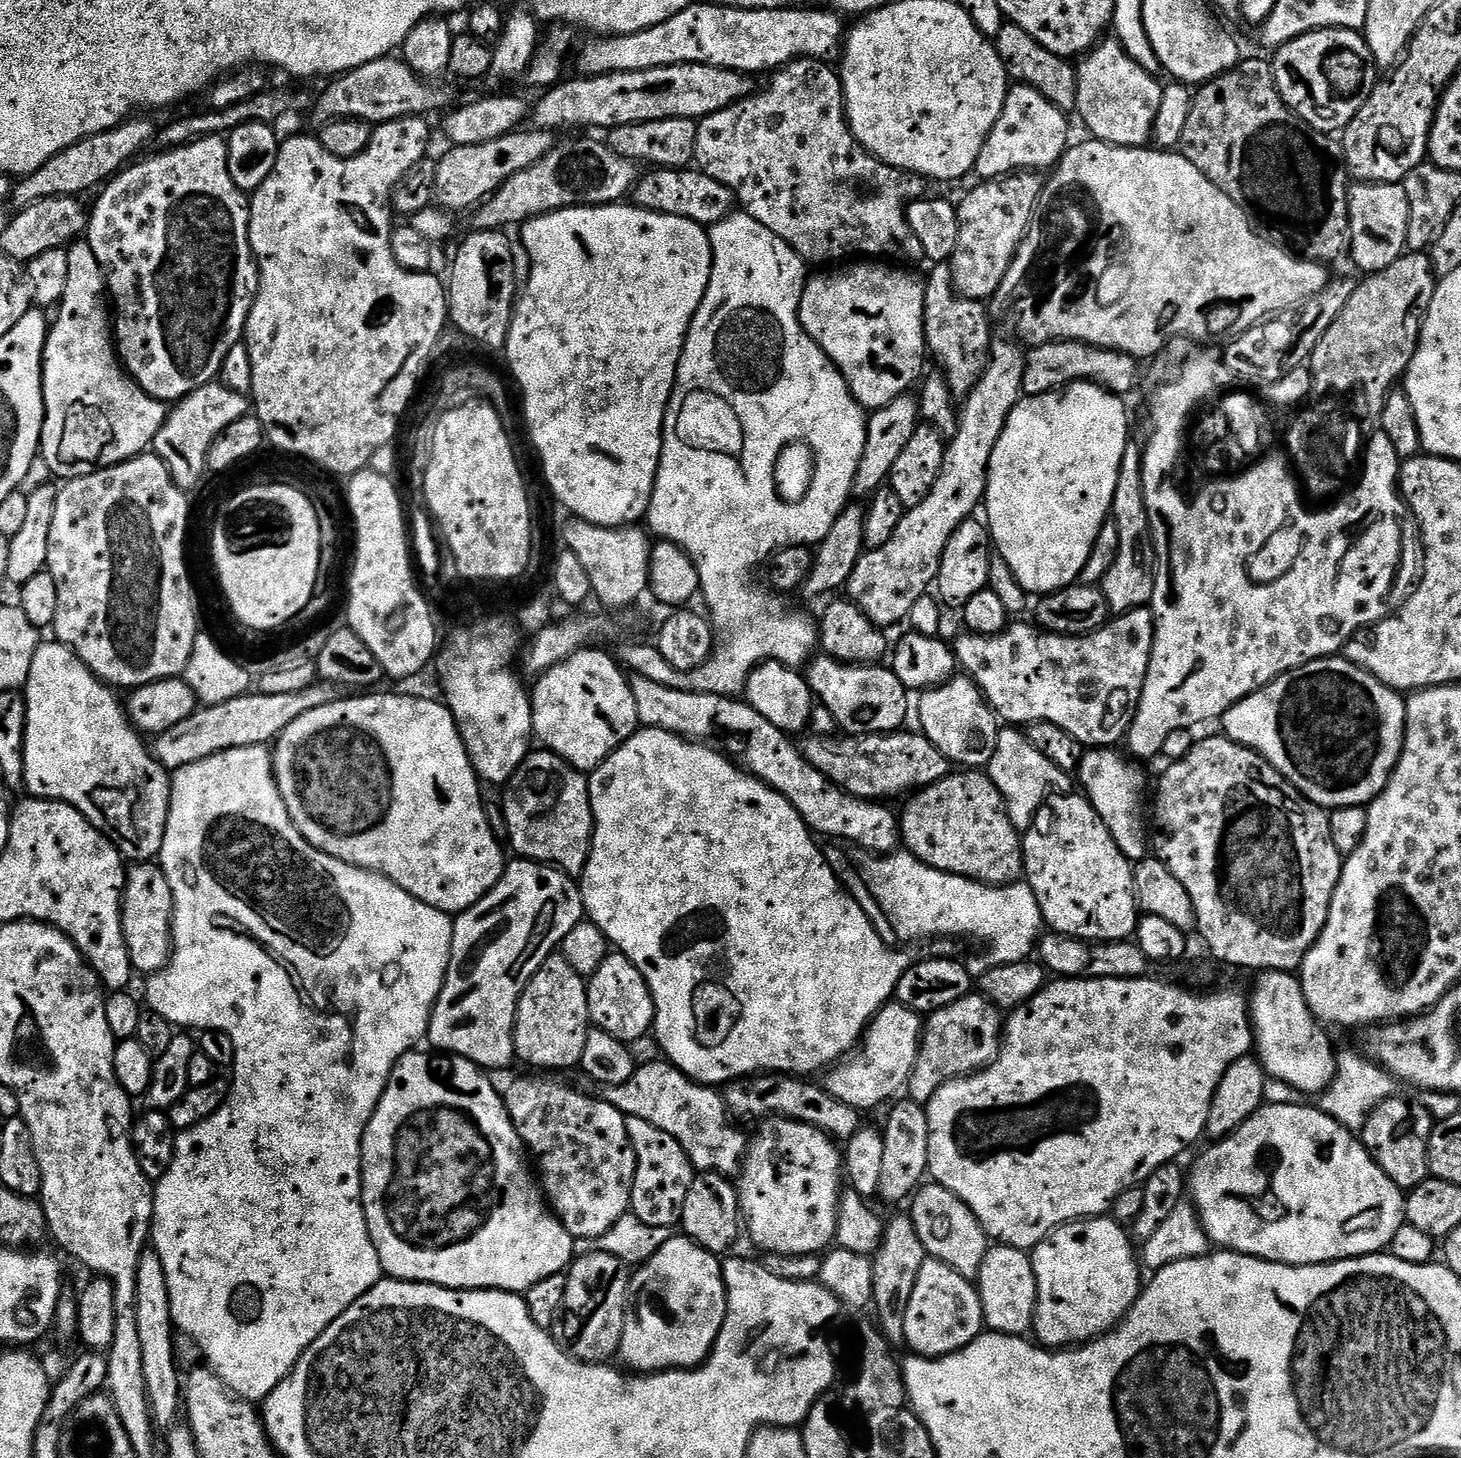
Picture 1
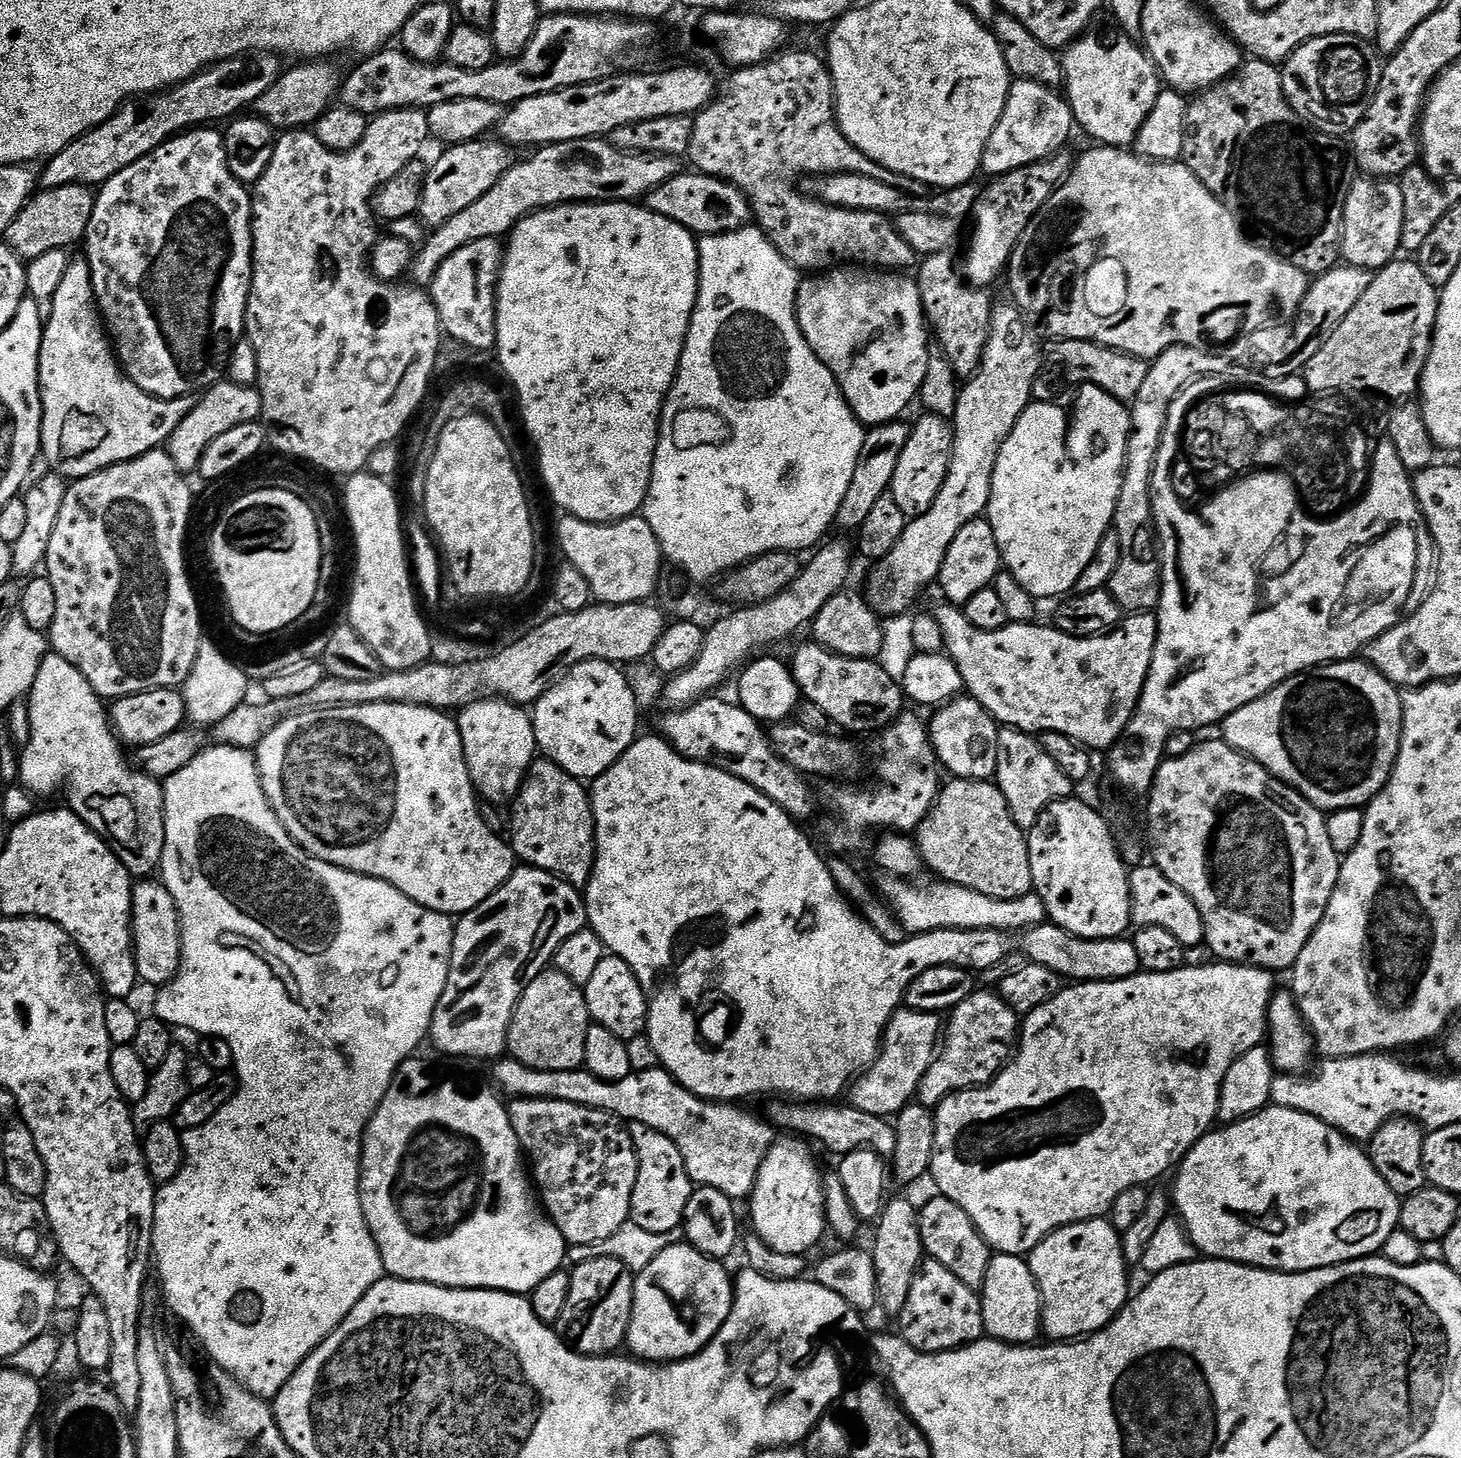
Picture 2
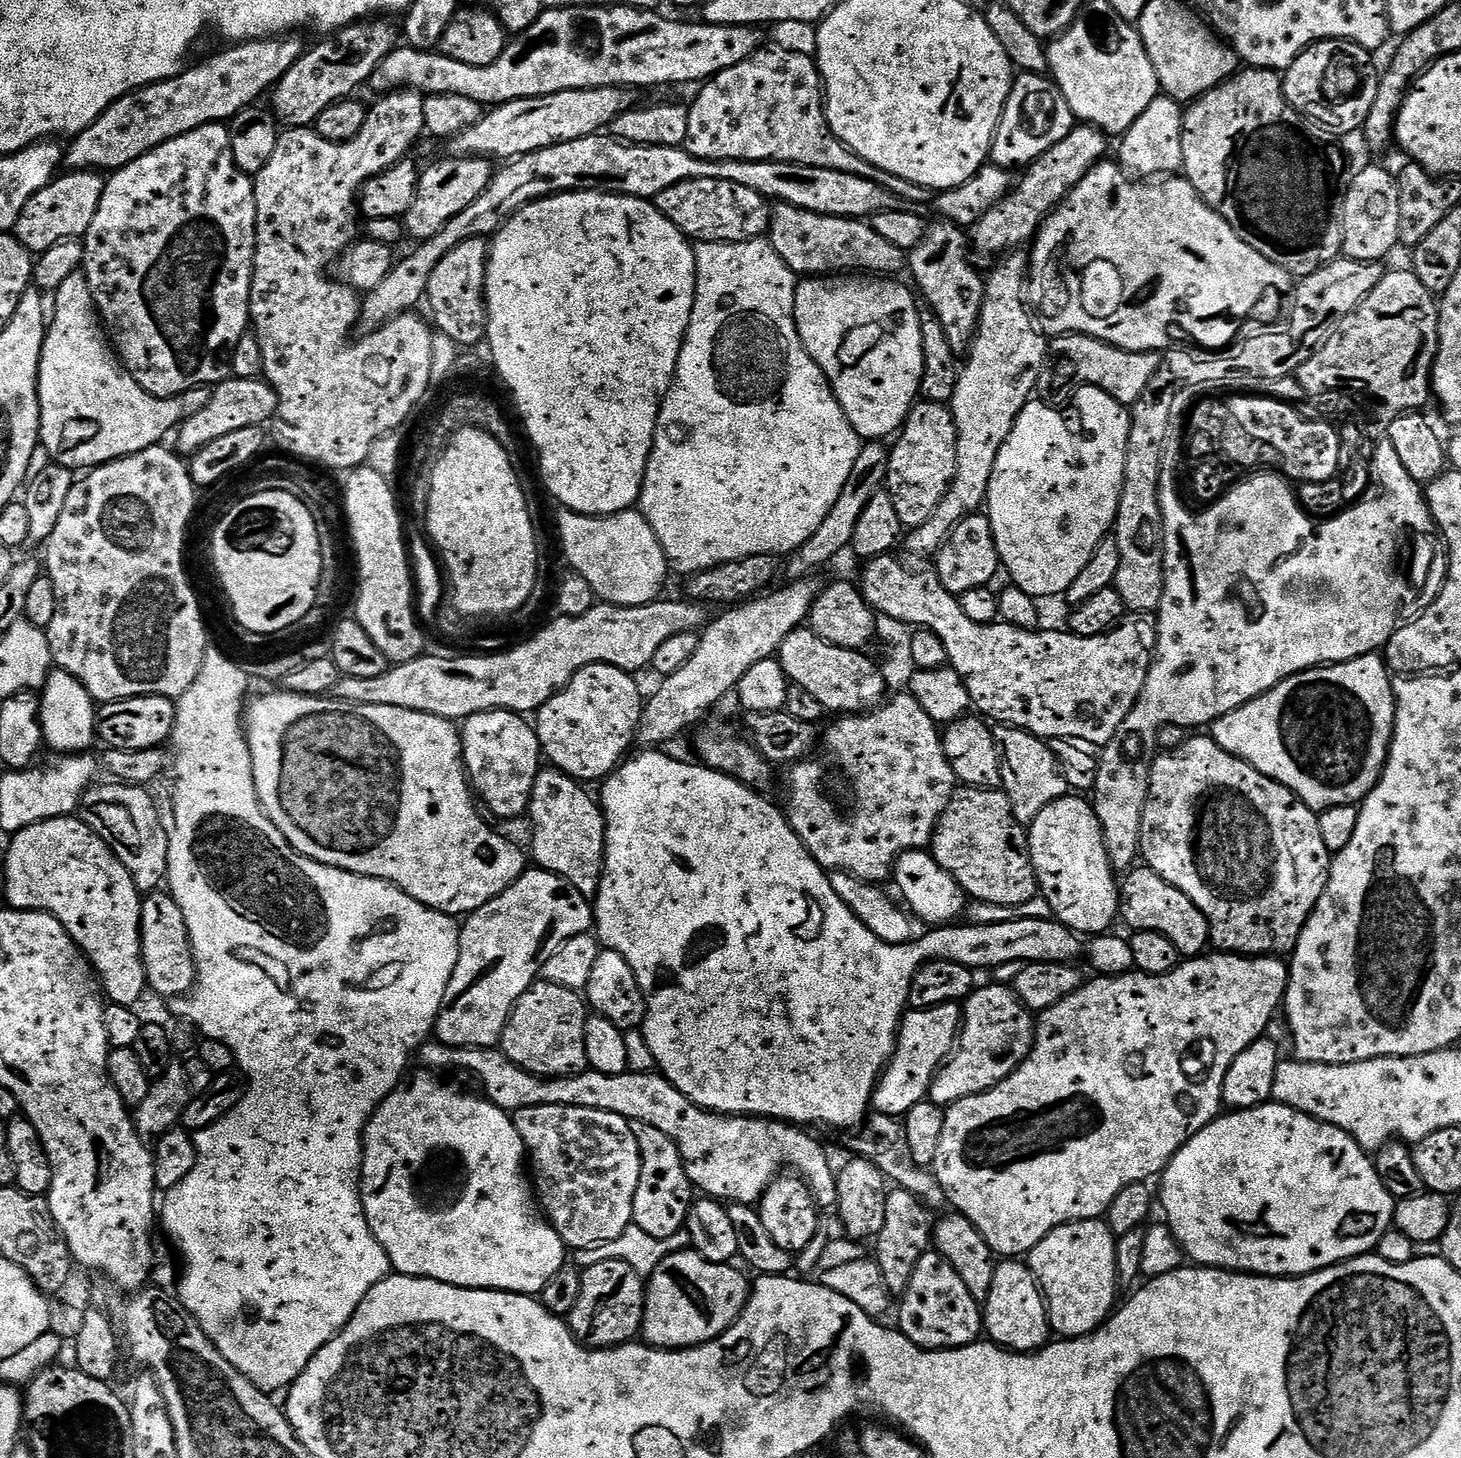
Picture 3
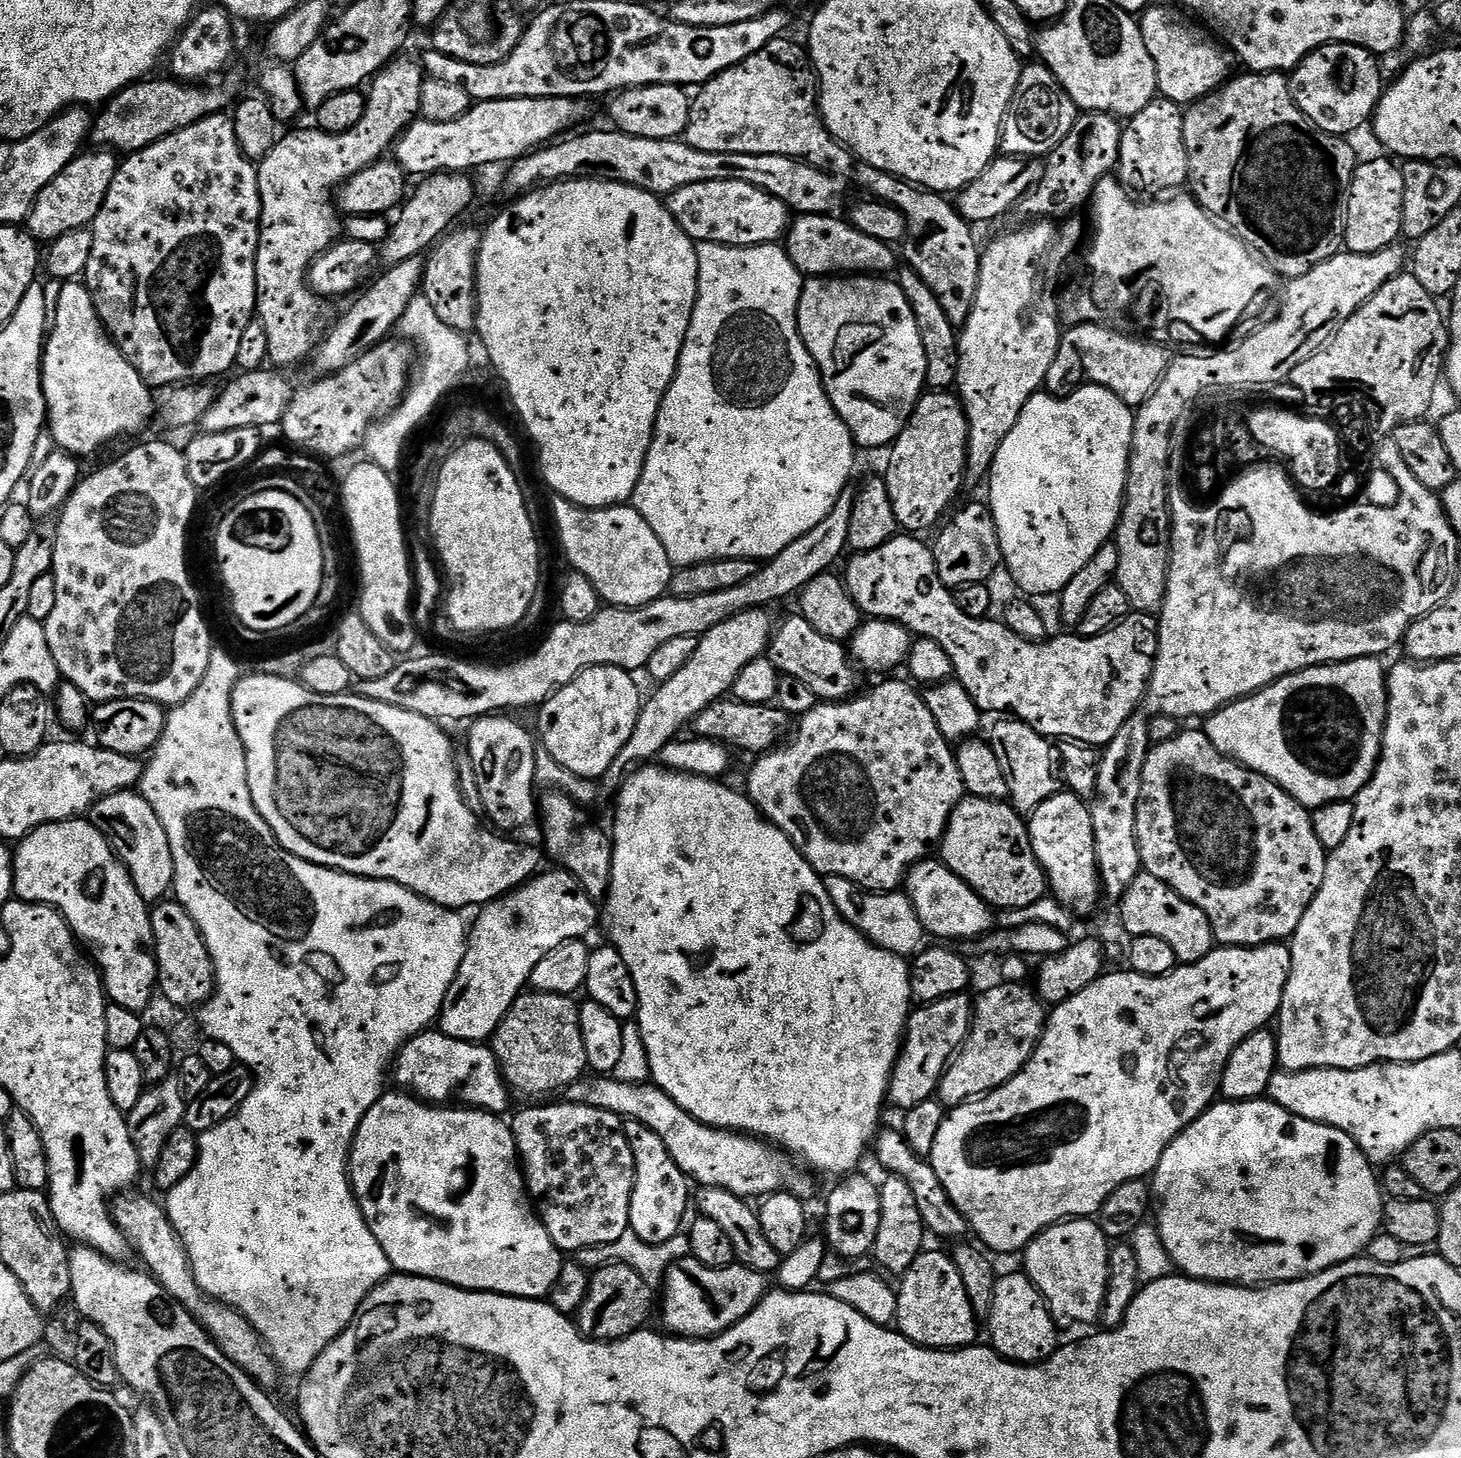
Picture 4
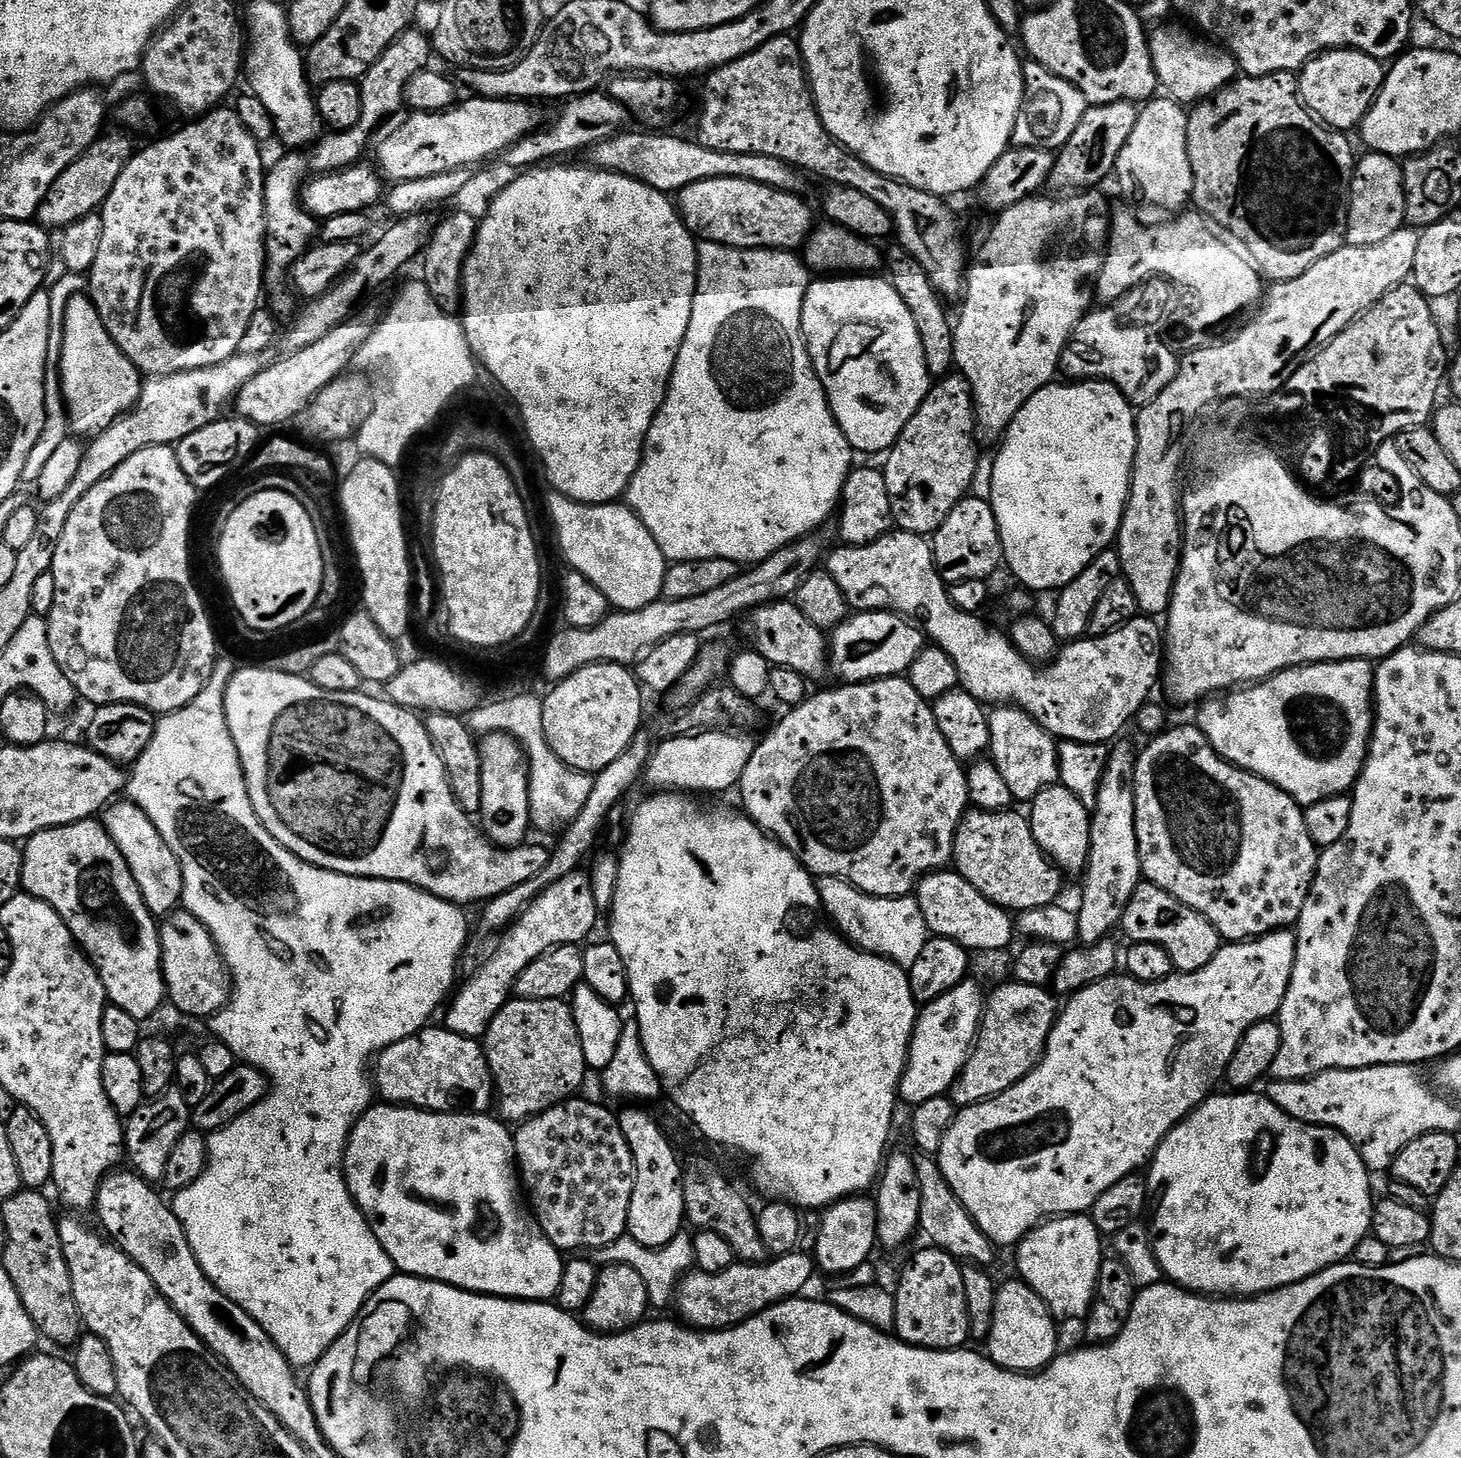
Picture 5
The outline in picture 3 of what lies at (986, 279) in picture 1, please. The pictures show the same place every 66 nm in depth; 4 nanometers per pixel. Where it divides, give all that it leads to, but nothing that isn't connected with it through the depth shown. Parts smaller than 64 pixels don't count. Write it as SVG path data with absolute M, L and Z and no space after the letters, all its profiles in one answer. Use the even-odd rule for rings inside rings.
M1081 123L1073 127L1062 142L1050 146L1046 154L1042 154L1031 164L1027 165L1024 177L1015 181L1008 197L998 206L986 210L978 223L970 229L970 244L984 256L996 256L1016 250L1020 243L1031 241L1035 237L1044 219L1058 207L1060 201L1068 197L1075 190L1078 182L1086 178L1086 174L1095 164L1101 163L1108 152L1109 137L1090 124ZM1007 248L1012 248L1008 249ZM1005 251L1005 252L1004 252ZM999 252L1004 252L1000 253Z

